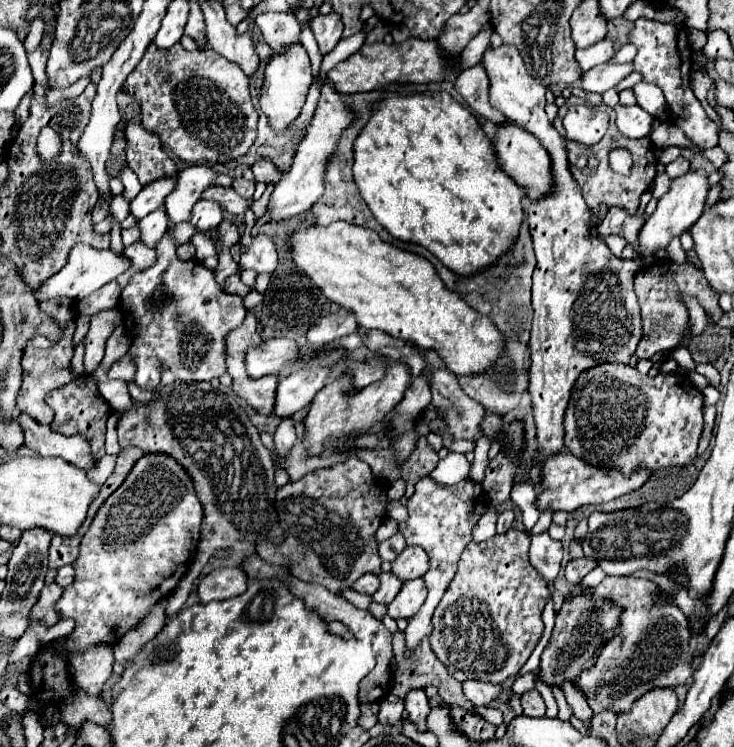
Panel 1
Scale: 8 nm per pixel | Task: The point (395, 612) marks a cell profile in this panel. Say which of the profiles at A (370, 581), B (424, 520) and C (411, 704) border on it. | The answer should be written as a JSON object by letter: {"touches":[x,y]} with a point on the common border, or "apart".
{"A":"apart","B":{"touches":[423,601]},"C":"apart"}

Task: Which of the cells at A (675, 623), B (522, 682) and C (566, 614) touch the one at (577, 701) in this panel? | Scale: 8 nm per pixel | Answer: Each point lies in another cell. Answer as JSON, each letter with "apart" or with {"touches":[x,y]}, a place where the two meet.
{"A":{"touches":[583,696]},"B":"apart","C":{"touches":[564,681]}}

